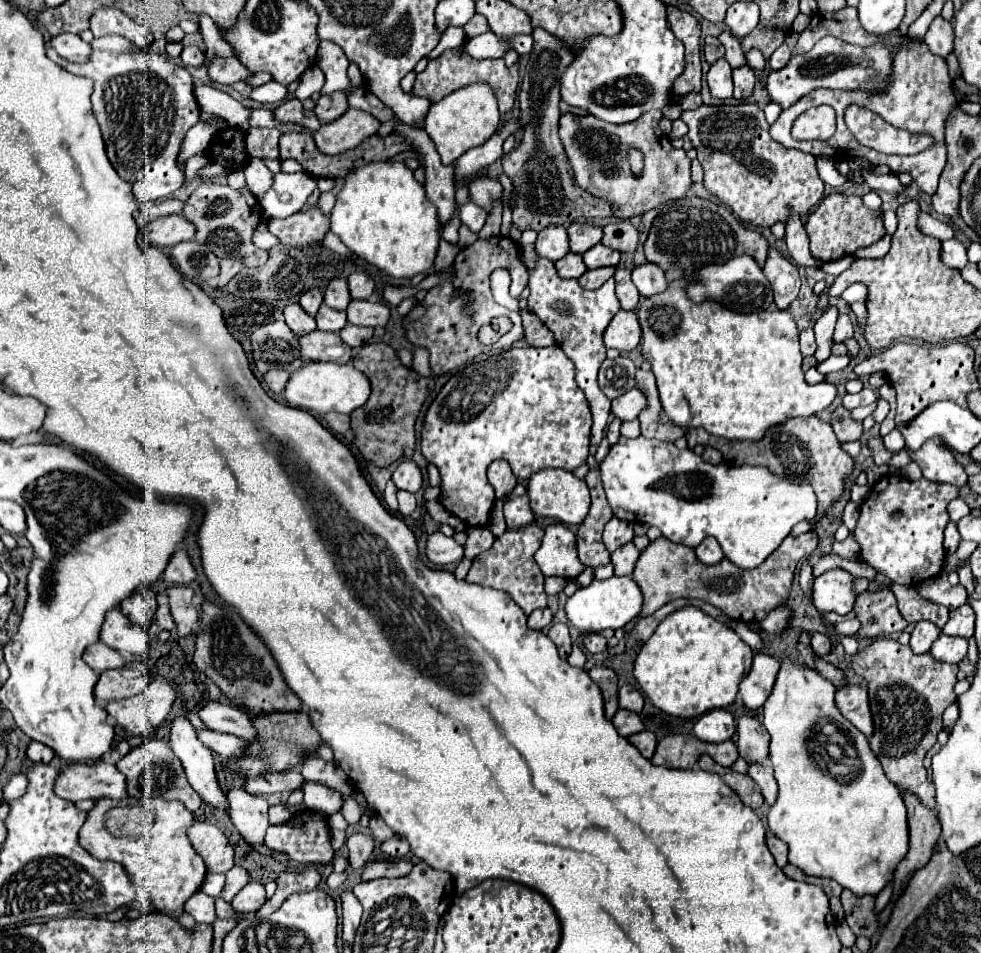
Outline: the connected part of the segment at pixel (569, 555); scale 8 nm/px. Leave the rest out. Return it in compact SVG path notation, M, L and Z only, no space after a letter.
M549 524L545 528L541 546L533 558L545 576L573 580L585 570L575 554L575 534L563 524Z

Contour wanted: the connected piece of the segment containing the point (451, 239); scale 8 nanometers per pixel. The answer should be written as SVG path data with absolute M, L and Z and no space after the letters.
M453 218L445 228L443 228L443 232L441 232L441 238L443 240L447 240L449 244L457 244L457 240L459 240L459 236L457 236L457 230L459 230L459 226L461 226L461 222L459 222L459 218Z

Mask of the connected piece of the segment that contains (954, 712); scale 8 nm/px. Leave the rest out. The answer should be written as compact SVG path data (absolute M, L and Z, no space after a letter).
M957 701L949 706L943 713L943 728L951 731L959 718L959 708Z

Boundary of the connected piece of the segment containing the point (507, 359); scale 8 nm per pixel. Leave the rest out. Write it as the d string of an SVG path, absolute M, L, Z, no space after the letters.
M559 346L547 348L509 348L493 354L481 362L467 364L455 372L439 390L423 418L421 454L429 464L435 464L441 476L439 504L467 526L487 526L495 504L493 486L487 482L485 470L497 460L505 458L519 480L527 480L533 472L543 468L575 470L585 464L589 454L591 412L583 392L575 386L575 370L571 360Z

